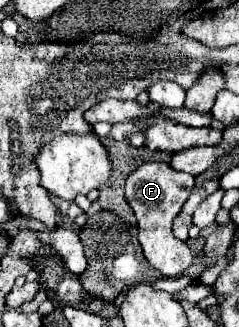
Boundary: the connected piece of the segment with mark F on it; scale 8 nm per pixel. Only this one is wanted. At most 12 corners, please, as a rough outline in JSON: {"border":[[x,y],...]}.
{"border":[[145,162],[125,182],[145,258],[169,278],[193,258],[173,220],[195,178]]}

